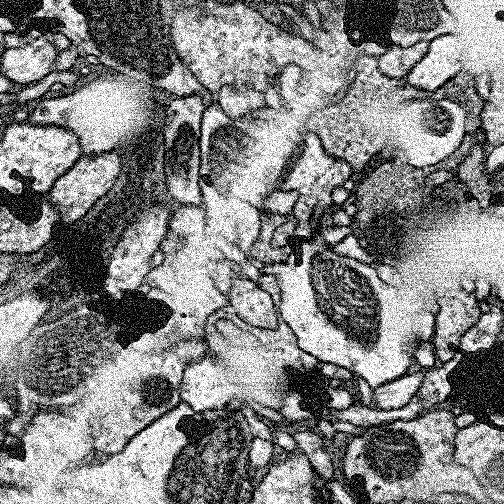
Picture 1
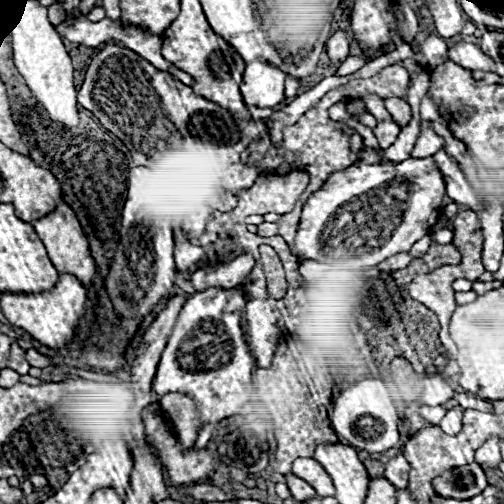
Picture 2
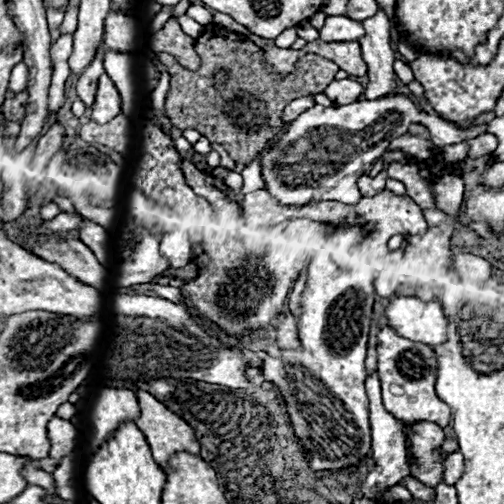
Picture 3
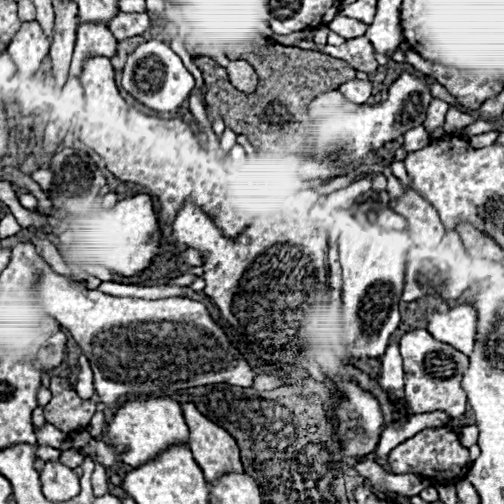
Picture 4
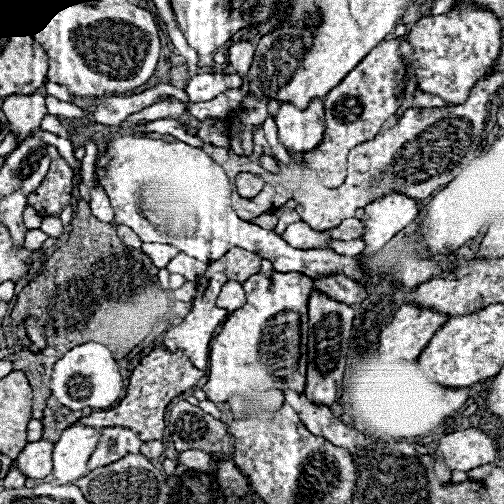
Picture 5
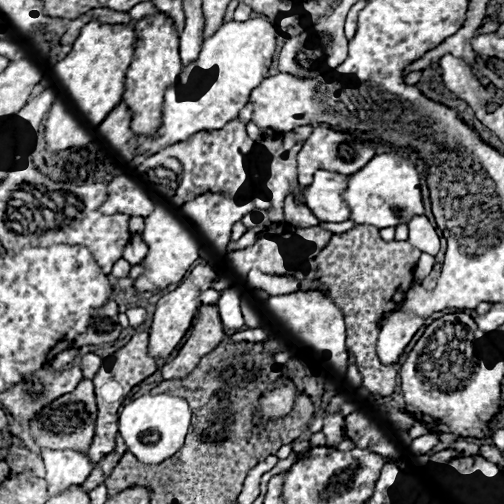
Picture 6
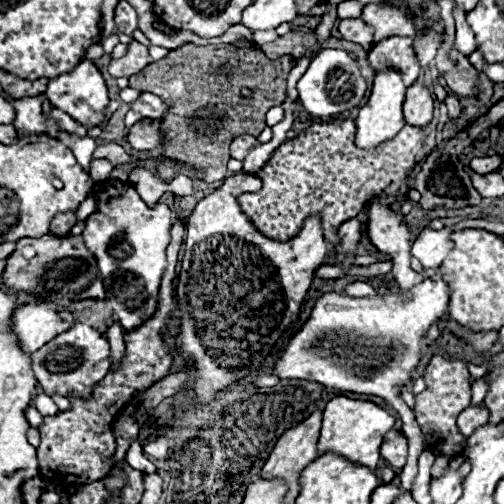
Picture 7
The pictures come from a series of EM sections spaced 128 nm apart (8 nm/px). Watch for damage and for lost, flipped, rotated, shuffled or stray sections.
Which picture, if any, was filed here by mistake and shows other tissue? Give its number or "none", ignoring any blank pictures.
none

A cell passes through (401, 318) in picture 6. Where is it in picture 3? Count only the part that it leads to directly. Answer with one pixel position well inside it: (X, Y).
(376, 47)

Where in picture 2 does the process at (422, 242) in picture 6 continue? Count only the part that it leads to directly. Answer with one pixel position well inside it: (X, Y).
(337, 49)

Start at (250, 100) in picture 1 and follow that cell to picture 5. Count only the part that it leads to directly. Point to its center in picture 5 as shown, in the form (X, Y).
(271, 399)

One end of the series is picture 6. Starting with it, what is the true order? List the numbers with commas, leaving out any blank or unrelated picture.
6, 5, 1, 2, 3, 4, 7

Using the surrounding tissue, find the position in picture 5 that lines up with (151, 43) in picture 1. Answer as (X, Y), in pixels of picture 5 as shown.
(358, 465)

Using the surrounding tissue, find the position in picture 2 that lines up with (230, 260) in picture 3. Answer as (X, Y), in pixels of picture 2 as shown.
(241, 252)

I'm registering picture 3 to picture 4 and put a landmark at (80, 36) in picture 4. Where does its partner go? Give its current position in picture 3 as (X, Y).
(117, 42)

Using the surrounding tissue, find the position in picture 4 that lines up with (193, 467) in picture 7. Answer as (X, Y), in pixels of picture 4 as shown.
(320, 471)

